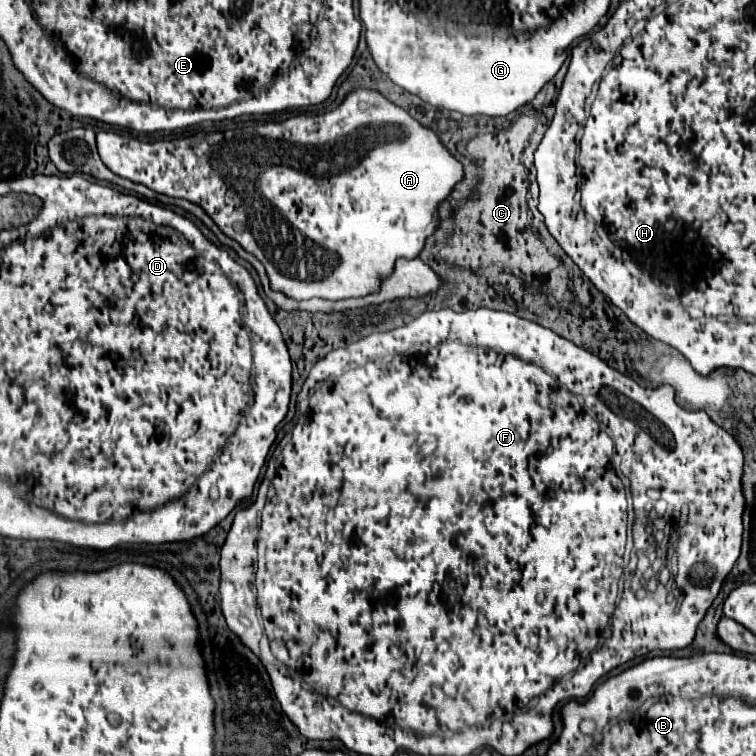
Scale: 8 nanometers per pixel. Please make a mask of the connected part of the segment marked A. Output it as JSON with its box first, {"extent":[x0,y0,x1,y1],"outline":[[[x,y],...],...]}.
{"extent":[96,89,462,299],"outline":[[[356,89],[352,91],[340,107],[336,107],[330,113],[324,115],[298,115],[290,117],[282,123],[266,123],[258,127],[244,127],[242,131],[224,131],[224,133],[196,133],[186,139],[157,140],[143,142],[134,137],[102,131],[96,135],[98,153],[104,161],[104,165],[134,183],[142,183],[150,187],[156,193],[168,195],[168,197],[182,197],[192,203],[198,203],[206,209],[206,213],[218,223],[218,227],[238,241],[246,251],[254,253],[262,265],[266,267],[266,273],[270,277],[270,287],[274,291],[282,291],[292,299],[346,299],[346,297],[364,297],[370,291],[378,291],[380,279],[388,277],[394,269],[394,261],[398,257],[418,257],[418,253],[424,247],[424,241],[438,225],[438,203],[444,201],[452,185],[456,185],[462,179],[462,165],[446,151],[446,147],[440,143],[436,133],[432,129],[422,127],[416,119],[412,119],[402,107],[396,107],[388,99],[384,99],[378,91],[370,89]]]}

